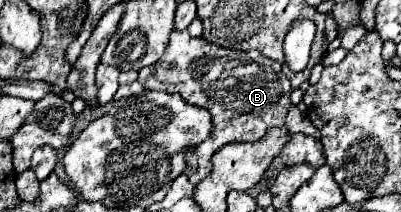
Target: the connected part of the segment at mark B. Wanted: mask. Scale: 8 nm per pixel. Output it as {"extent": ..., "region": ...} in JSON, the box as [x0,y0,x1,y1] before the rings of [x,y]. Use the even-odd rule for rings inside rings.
{"extent":[138,30,290,184],"region":[[[174,30],[170,34],[162,60],[138,72],[138,82],[148,90],[178,92],[188,104],[206,108],[212,114],[212,132],[196,152],[186,154],[186,176],[198,184],[210,174],[212,154],[228,142],[256,142],[270,128],[282,128],[290,108],[290,82],[282,74],[282,64],[262,56],[258,50],[240,52],[220,48],[204,38],[192,38],[188,30]]]}

